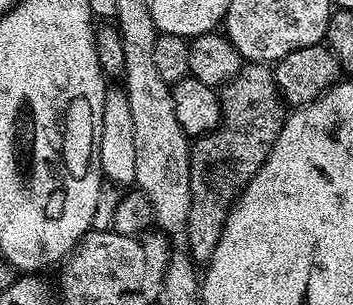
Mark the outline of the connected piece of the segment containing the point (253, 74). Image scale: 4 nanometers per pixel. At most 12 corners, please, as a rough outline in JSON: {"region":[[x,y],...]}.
{"region":[[274,72],[222,86],[191,145],[186,252],[206,263],[285,120]]}

